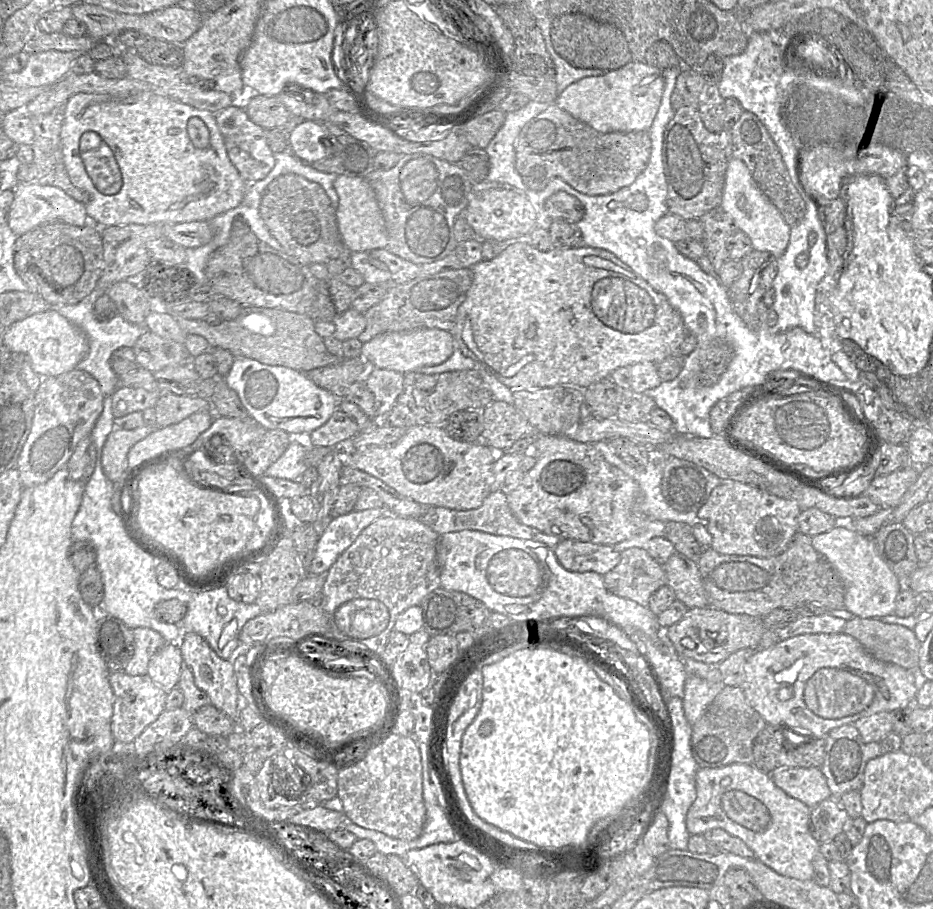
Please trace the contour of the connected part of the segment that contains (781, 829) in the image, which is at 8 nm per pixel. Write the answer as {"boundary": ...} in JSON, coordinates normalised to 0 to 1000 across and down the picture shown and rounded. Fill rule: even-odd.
{"boundary":[[[787,839],[770,845],[748,845],[746,879],[736,893],[735,911],[740,919],[753,917],[765,911],[776,912],[797,925],[807,935],[810,945],[834,961],[855,968],[869,968],[872,964],[871,946],[879,931],[868,914],[869,890],[835,867],[826,850],[812,846],[808,840]]]}

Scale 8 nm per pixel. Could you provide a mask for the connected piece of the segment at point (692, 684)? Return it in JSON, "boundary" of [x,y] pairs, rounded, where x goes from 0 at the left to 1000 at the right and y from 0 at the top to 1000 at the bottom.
{"boundary":[[[737,743],[731,768],[733,785],[742,799],[772,761],[775,752],[762,751],[745,743]]]}

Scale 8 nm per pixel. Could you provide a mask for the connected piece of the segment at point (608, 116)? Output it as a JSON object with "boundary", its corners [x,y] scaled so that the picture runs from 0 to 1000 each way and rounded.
{"boundary":[[[675,67],[644,84],[624,86],[611,92],[595,114],[644,146],[695,144],[712,101],[711,77],[691,68]]]}

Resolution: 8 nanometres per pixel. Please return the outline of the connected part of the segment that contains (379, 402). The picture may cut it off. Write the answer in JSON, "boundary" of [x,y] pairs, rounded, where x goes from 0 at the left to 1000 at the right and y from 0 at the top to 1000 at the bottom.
{"boundary":[[[395,405],[391,424],[402,441],[401,465],[408,465],[429,436],[433,424],[433,411],[409,405]]]}

